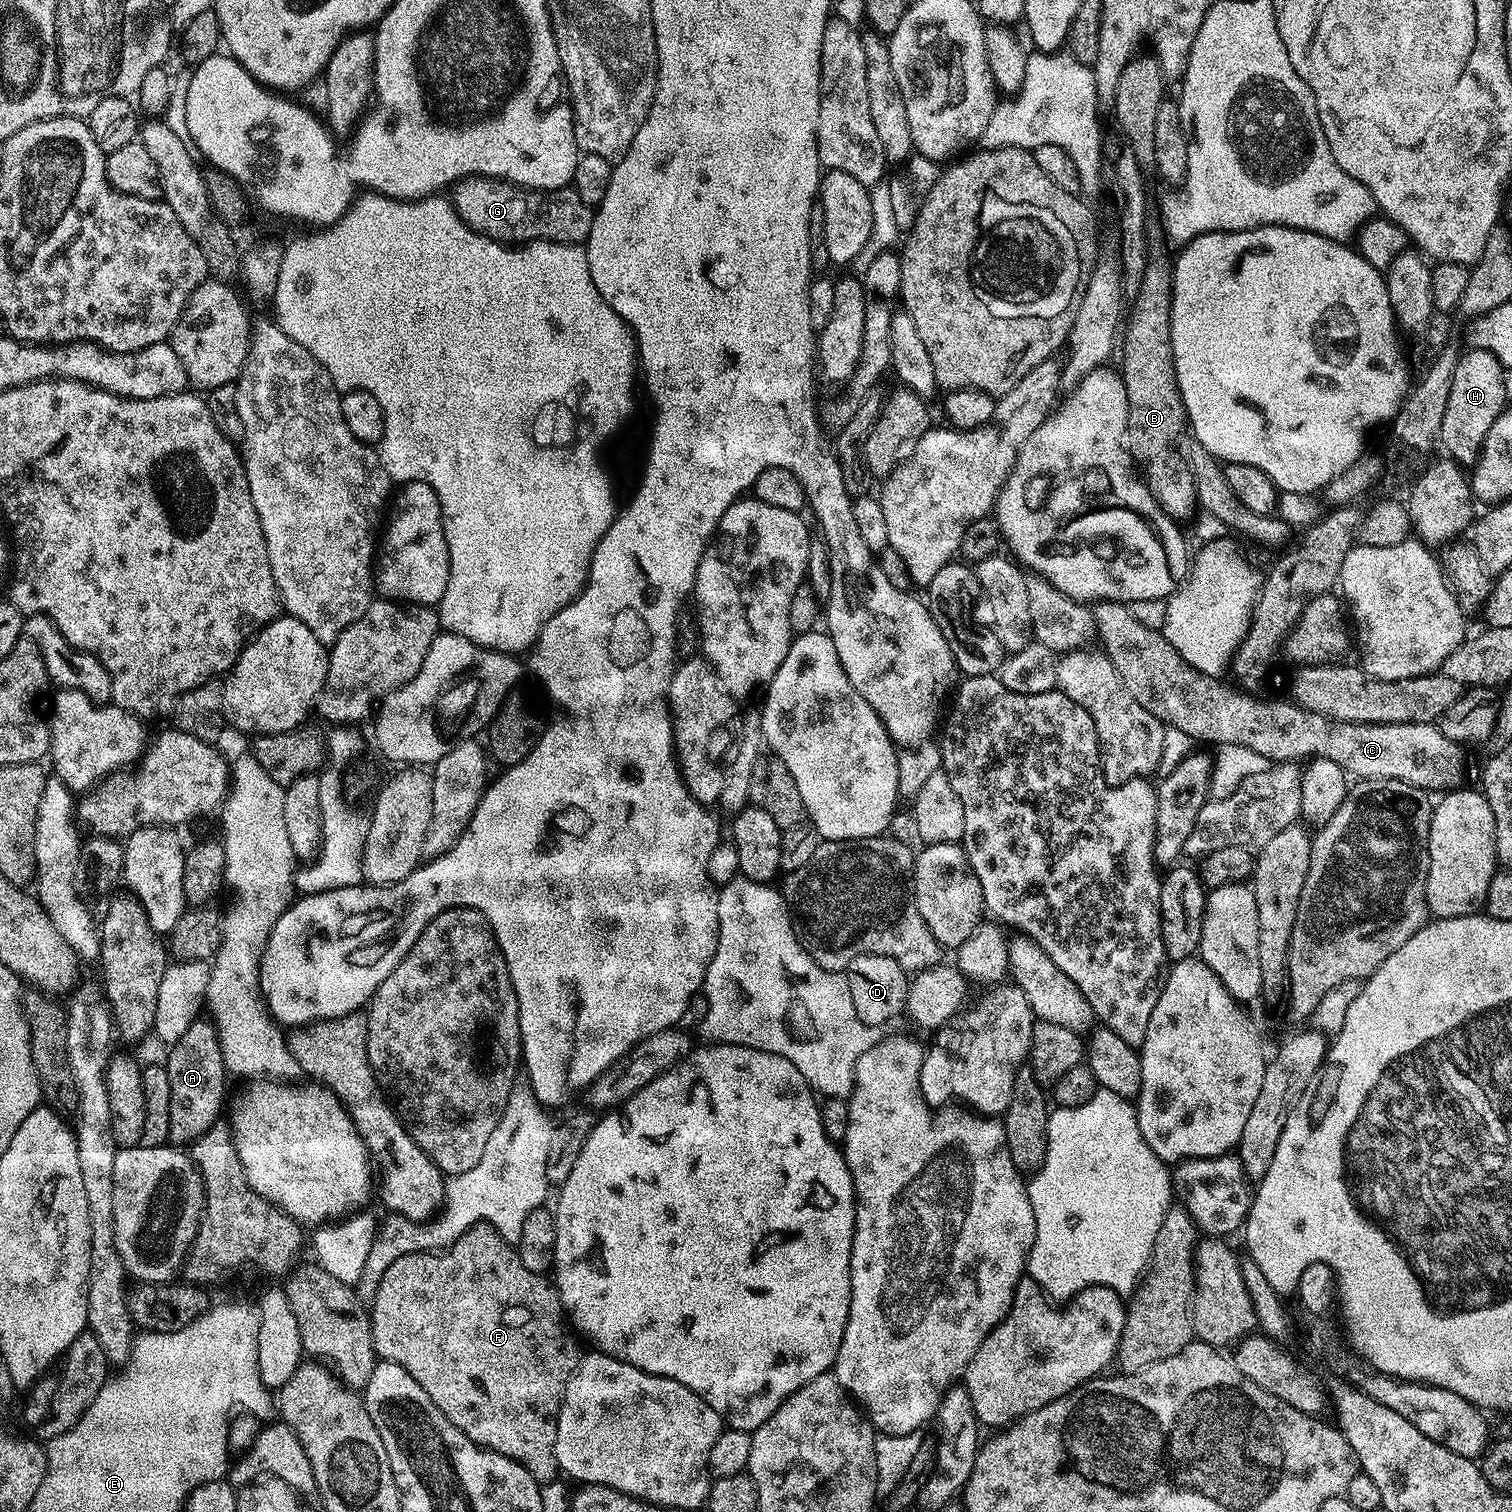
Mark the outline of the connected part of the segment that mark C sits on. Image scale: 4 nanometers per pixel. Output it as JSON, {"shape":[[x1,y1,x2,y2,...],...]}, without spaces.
{"shape":[[1106,600,1097,603,1092,608,1092,617,1096,619,1096,633,1099,639,1104,639,1102,651,1108,660,1114,666,1114,670,1118,670,1118,678,1122,678,1124,688,1130,690,1130,694,1134,694,1134,698,1138,702,1138,706,1142,706,1146,710,1150,710,1150,714,1154,714,1154,718,1161,720,1169,729,1181,732,1184,736,1189,736,1192,740,1205,740,1211,746,1219,746,1222,744,1237,744,1238,746,1246,746,1246,750,1254,750,1254,754,1262,754,1262,758,1266,758,1269,762,1304,762,1309,758,1318,760,1329,760,1334,762,1349,777,1356,780,1405,780,1419,788,1425,788,1430,794,1443,794,1449,790,1455,790,1465,783,1464,780,1464,752,1465,749,1459,744,1455,744,1450,738,1446,738,1446,734,1440,732,1436,724,1355,724,1354,722,1342,722,1341,720,1331,720,1322,714,1314,714,1305,708,1299,708,1297,704,1293,704,1291,699,1284,700,1259,700,1256,694,1248,690,1241,690,1239,687,1231,688,1219,676,1211,676,1210,674,1202,674,1202,670,1194,670,1194,666,1190,666,1190,662,1186,662,1182,658,1182,654,1178,654,1178,650,1174,650,1174,646,1170,646,1170,642,1165,638,1163,631,1147,628,1134,613,1131,612,1129,605,1124,602,1114,600]]}

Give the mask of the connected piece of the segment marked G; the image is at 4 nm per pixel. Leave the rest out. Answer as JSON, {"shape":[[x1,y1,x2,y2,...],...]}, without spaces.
{"shape":[[492,175,465,176,463,180,456,181,451,185,450,199,452,207,467,228,472,228,479,236,498,240,505,246,523,246,534,240,552,240,556,244,584,244,590,234,594,215,593,205,582,202,576,189,571,186,542,192,538,188,524,188,520,184,499,180]]}

